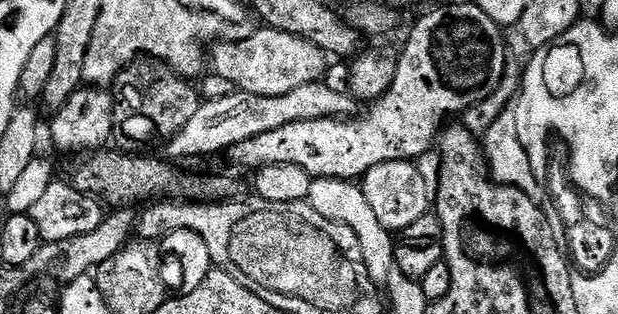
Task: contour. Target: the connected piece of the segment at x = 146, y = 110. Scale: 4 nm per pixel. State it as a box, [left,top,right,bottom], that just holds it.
[114,57,202,137]

